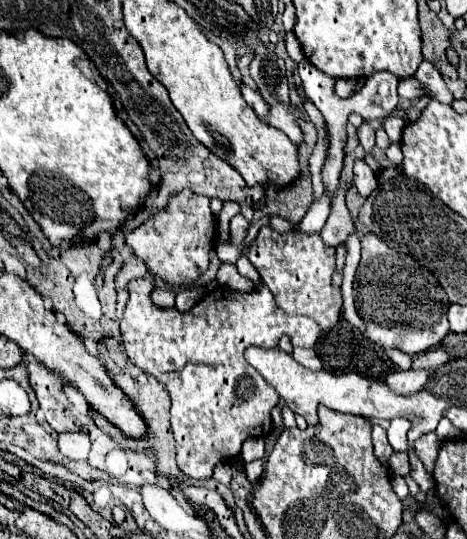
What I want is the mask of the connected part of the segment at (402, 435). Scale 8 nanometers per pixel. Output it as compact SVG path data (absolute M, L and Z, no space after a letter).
M394 418L394 420L390 422L390 428L388 428L388 442L390 442L390 446L392 446L396 452L406 452L406 450L408 450L406 434L408 434L410 428L412 428L412 424L408 424L408 420Z

